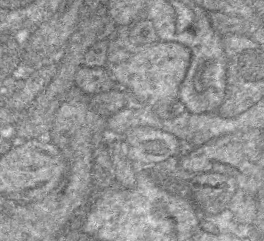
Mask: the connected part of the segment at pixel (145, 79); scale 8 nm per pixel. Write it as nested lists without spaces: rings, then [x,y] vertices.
[[[114,35],[109,39],[105,68],[116,85],[122,86],[137,102],[154,107],[158,103],[178,102],[179,87],[189,67],[190,57],[189,48],[176,42],[138,45],[128,35]]]

